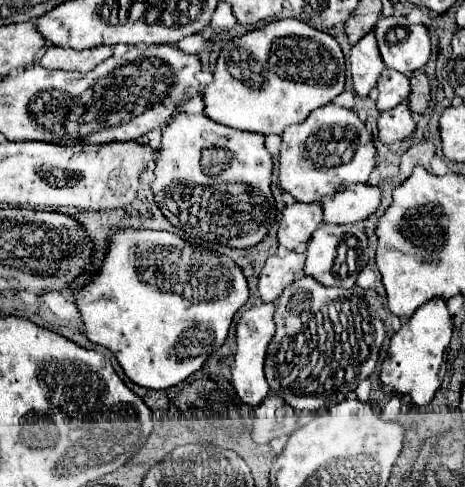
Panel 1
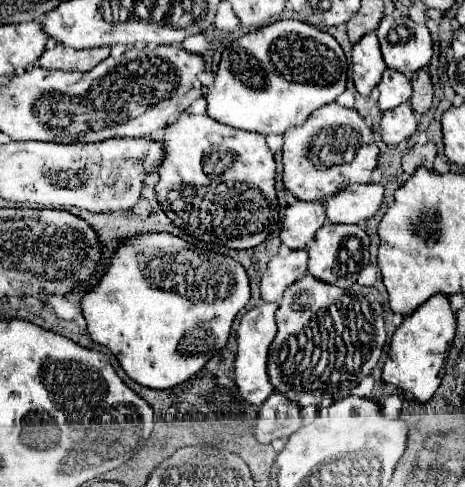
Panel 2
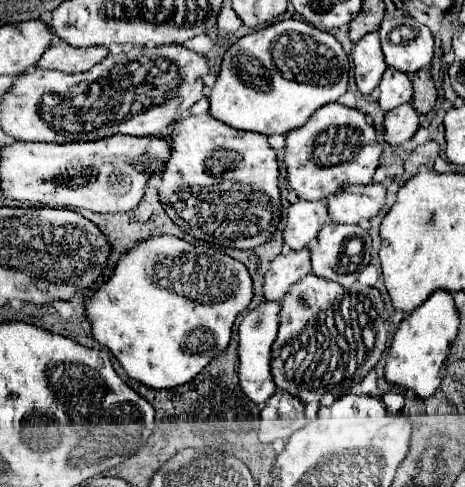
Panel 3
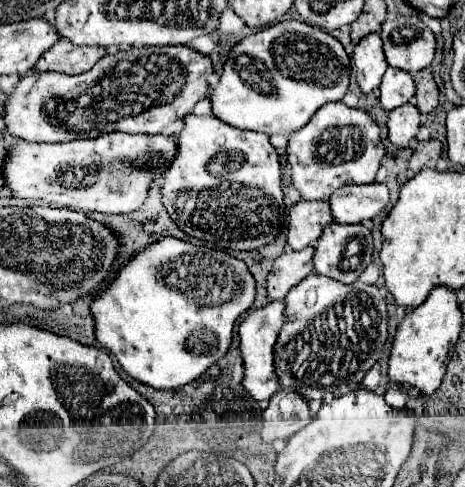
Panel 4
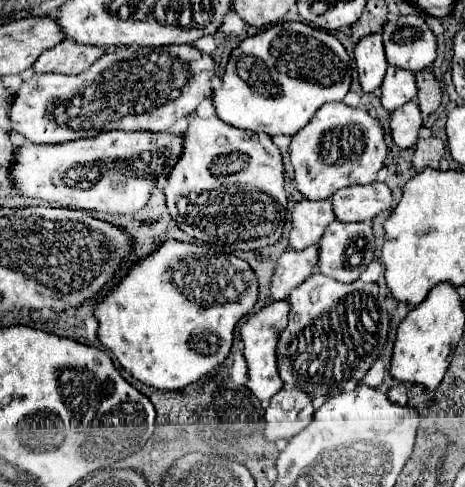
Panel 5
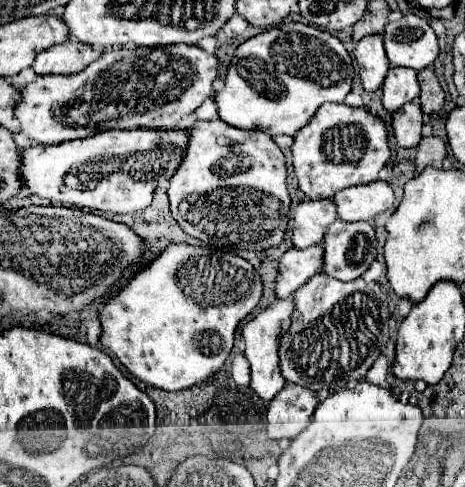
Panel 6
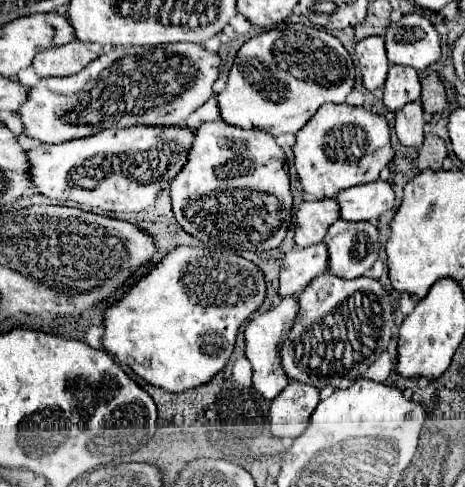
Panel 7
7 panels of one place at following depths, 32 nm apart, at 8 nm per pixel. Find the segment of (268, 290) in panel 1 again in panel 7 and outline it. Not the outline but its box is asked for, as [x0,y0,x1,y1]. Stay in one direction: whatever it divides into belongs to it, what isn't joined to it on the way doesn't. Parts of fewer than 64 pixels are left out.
[280,244,328,296]

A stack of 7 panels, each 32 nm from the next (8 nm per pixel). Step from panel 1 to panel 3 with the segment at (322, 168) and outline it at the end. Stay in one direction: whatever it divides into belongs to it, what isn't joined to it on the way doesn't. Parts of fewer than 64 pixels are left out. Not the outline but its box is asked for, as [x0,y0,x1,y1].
[284,102,382,200]

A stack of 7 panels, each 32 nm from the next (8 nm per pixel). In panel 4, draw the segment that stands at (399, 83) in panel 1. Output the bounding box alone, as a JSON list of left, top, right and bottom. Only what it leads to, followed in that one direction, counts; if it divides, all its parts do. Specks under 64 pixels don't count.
[380,66,416,110]

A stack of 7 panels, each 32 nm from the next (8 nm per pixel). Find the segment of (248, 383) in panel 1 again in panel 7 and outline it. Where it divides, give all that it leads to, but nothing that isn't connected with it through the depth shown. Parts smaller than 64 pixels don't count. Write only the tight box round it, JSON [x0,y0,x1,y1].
[244,296,300,400]

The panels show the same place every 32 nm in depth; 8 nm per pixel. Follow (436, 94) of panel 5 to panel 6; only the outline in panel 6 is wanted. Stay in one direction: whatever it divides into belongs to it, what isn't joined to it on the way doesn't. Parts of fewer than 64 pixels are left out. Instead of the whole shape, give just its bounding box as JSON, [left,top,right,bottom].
[418,66,444,114]

